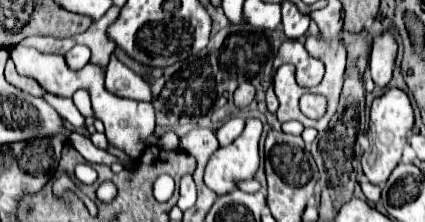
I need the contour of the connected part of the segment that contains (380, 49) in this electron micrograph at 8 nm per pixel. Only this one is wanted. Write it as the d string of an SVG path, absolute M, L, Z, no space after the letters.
M391 32L381 34L371 50L371 78L379 88L387 88L391 74L393 74L393 64L395 64L395 52L397 44Z

